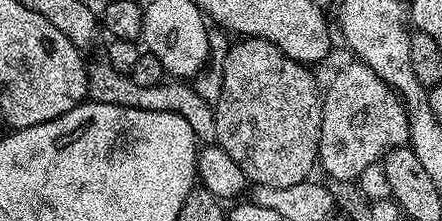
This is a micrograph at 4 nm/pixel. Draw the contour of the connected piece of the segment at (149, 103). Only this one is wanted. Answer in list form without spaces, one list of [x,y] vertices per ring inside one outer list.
[[[99,61],[99,63],[92,64],[91,67],[89,64],[84,75],[84,87],[89,98],[95,103],[176,113],[180,117],[184,117],[188,121],[188,125],[192,125],[192,133],[199,141],[206,145],[214,143],[216,137],[214,108],[204,97],[200,97],[196,87],[189,82],[163,81],[159,87],[141,87],[136,85],[136,81],[132,81],[129,75],[121,75],[119,71],[113,71],[109,63]]]

